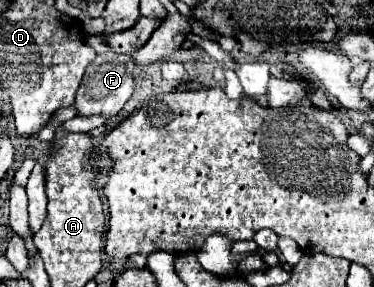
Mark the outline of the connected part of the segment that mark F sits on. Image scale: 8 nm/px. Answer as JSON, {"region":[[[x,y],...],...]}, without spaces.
{"region":[[[96,34],[96,36],[86,38],[86,42],[96,50],[98,56],[86,68],[86,74],[82,78],[82,84],[78,88],[78,96],[74,102],[78,108],[78,114],[82,114],[82,116],[92,116],[92,114],[102,114],[106,118],[116,116],[134,92],[134,60],[126,54],[116,54],[108,46],[104,36],[106,34]]]}

